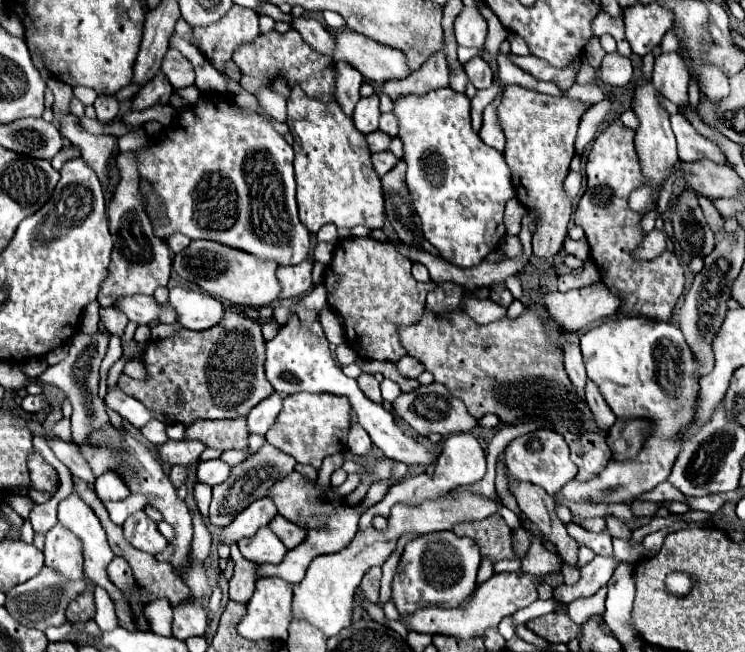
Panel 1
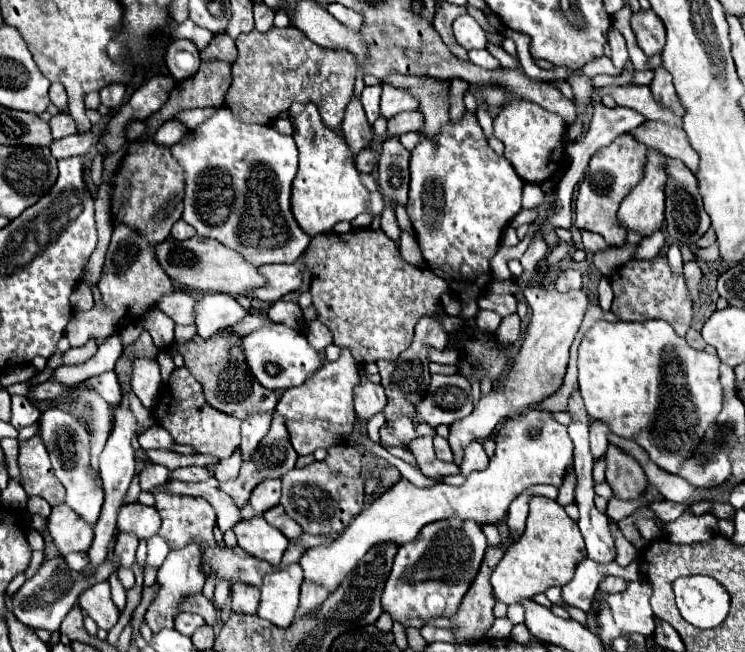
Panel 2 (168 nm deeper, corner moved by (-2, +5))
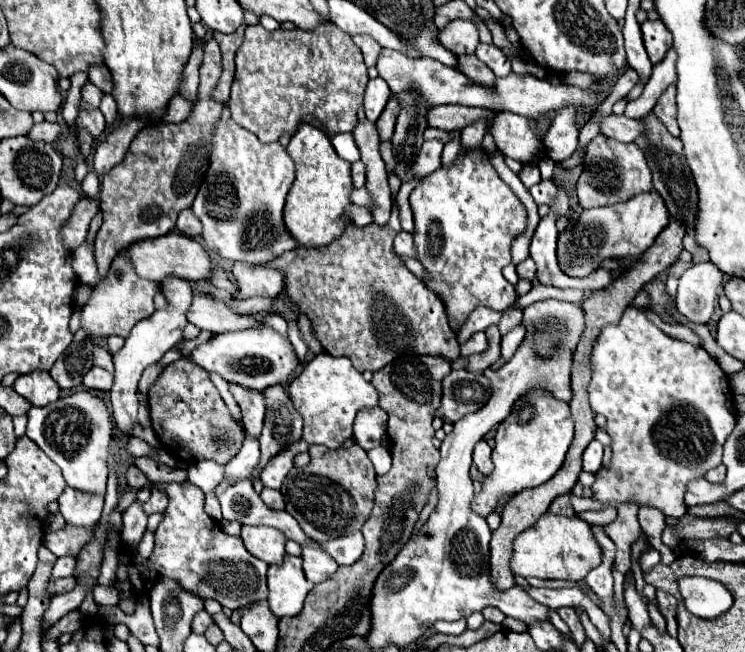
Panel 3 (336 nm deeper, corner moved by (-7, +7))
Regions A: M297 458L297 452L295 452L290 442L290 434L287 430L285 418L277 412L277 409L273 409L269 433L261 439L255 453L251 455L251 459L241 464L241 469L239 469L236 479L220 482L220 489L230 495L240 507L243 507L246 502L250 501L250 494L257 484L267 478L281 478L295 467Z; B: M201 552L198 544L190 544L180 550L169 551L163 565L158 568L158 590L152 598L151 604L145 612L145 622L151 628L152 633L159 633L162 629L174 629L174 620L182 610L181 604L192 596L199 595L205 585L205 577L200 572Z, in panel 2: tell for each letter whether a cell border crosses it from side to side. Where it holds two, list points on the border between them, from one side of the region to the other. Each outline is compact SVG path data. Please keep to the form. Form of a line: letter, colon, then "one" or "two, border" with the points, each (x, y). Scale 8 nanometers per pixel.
A: one
B: one

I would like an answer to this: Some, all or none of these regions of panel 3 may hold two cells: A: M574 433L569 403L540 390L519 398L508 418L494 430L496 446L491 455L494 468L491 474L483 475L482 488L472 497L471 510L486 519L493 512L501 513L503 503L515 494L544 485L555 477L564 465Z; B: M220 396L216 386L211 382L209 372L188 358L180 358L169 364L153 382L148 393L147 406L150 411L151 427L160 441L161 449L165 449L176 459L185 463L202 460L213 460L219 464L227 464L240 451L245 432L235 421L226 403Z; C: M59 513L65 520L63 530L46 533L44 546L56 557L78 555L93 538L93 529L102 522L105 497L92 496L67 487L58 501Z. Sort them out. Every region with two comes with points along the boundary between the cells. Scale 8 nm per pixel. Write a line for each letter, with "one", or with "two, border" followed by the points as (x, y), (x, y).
A: one
B: one
C: two, border (65, 524), (68, 523), (92, 529)

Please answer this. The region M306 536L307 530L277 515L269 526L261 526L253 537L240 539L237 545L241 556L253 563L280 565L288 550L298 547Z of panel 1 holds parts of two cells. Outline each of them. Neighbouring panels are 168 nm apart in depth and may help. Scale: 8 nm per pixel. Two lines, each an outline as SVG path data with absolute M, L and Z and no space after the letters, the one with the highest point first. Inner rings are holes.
M281 515L275 516L269 522L269 528L281 539L281 542L288 550L298 547L307 536L307 530L295 525L295 523L291 523L285 517L281 517Z
M261 526L253 537L240 539L237 545L243 558L258 565L280 565L288 553L287 547L269 526Z

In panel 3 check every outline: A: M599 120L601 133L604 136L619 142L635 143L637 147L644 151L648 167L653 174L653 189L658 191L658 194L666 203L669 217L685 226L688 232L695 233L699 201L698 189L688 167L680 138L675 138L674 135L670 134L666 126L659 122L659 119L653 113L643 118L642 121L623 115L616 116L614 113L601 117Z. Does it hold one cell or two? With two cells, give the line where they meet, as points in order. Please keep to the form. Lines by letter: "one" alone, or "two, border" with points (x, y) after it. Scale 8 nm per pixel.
A: two, border (642, 121), (645, 130), (635, 143)

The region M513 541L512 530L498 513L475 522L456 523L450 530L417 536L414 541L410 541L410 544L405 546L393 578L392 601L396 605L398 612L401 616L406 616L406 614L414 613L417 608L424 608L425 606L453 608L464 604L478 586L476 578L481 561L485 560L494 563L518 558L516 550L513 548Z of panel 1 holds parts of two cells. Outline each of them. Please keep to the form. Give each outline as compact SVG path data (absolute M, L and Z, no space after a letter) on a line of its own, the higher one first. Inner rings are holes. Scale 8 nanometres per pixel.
M498 513L475 522L456 523L450 531L475 541L485 561L494 563L518 558L513 548L513 532Z
M450 530L417 536L403 550L392 582L392 601L401 616L414 613L417 608L424 608L425 606L453 608L462 605L472 596L478 586L476 578L481 561L483 561L483 558L480 556L477 543L469 540L468 537L459 537Z

